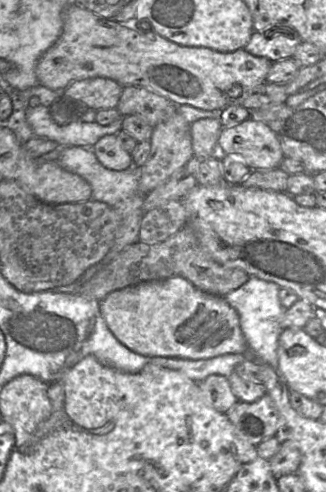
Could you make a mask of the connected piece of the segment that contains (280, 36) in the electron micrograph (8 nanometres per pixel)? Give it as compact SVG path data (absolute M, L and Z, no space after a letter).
M285 28L254 31L244 49L254 56L265 57L274 63L292 58L301 42L294 31Z

